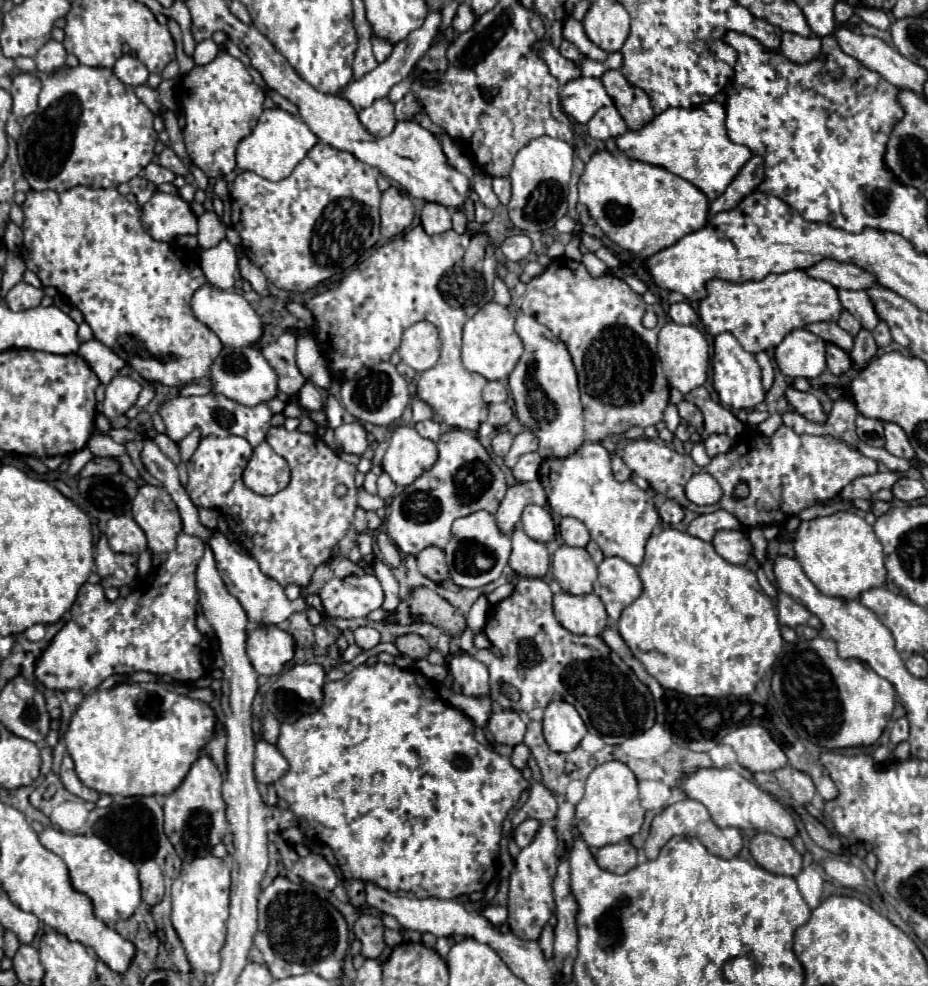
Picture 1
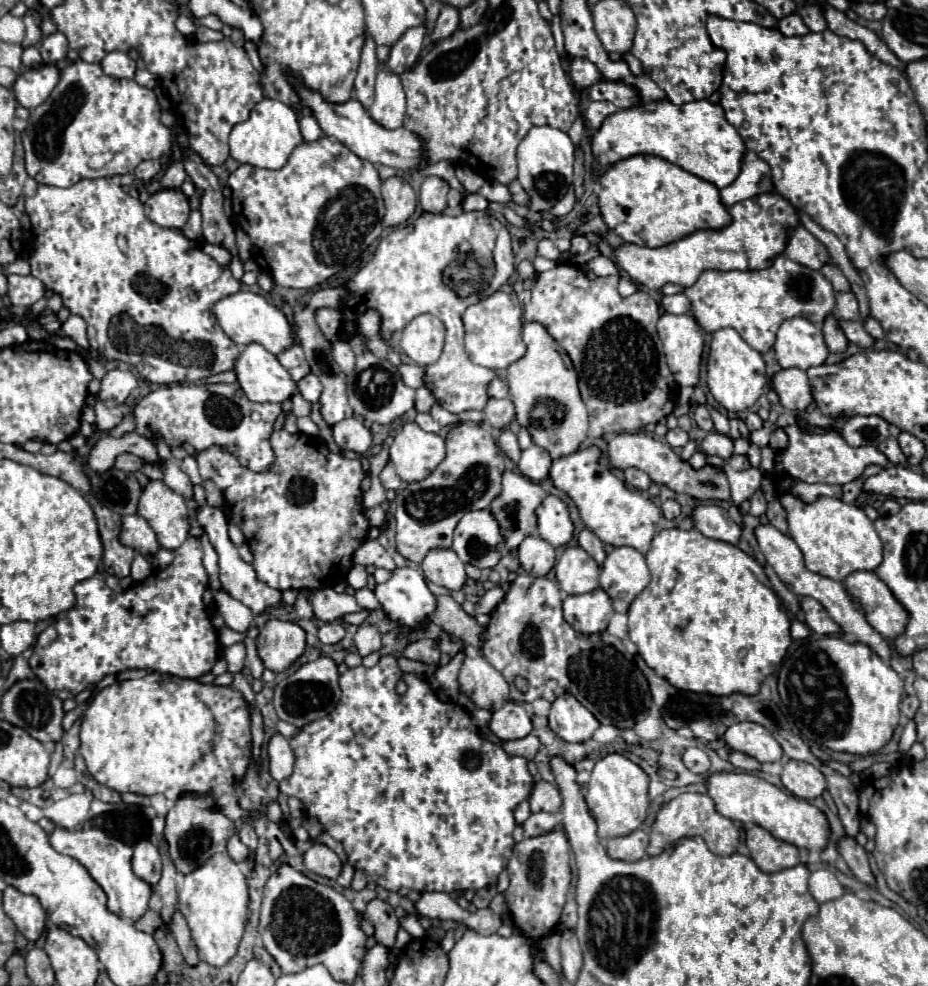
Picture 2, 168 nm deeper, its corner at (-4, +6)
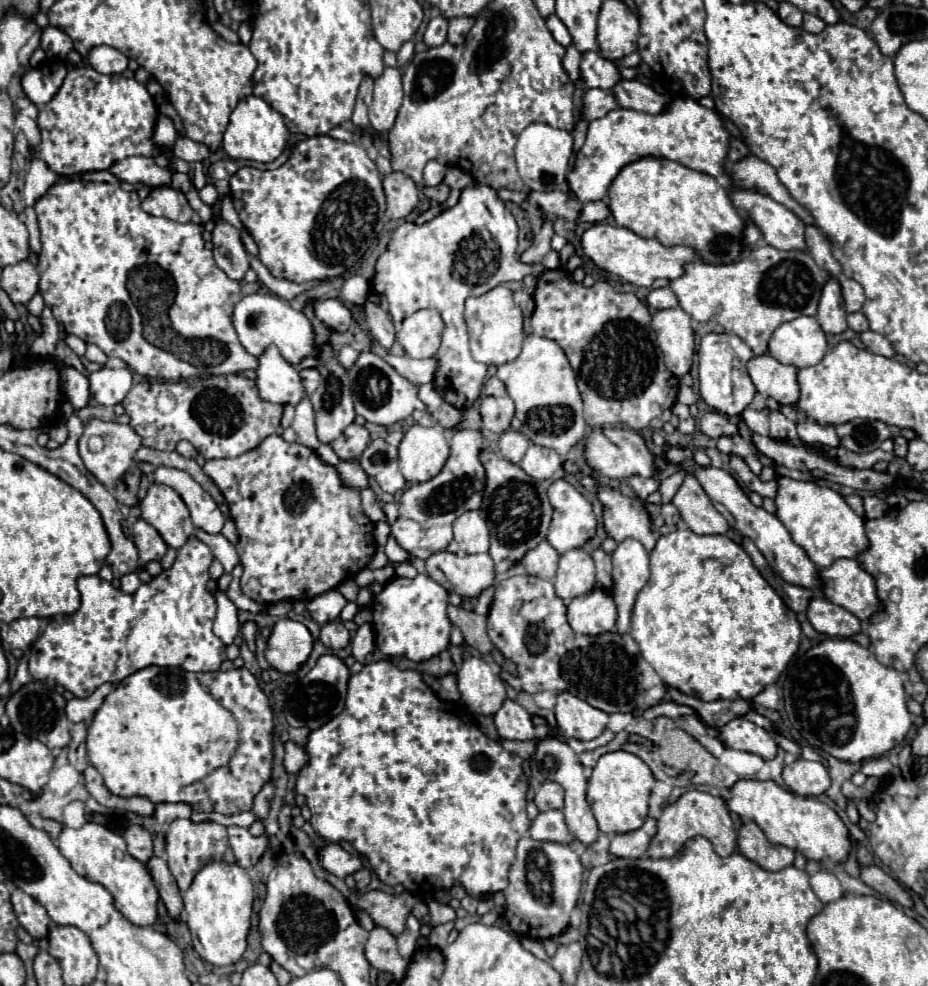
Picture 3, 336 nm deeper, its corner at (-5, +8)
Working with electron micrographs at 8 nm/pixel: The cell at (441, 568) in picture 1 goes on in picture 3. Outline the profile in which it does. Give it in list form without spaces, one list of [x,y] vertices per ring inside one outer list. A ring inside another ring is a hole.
[[[443,550],[427,558],[427,574],[445,590],[459,594],[461,598],[477,598],[495,582],[489,554],[459,556]]]

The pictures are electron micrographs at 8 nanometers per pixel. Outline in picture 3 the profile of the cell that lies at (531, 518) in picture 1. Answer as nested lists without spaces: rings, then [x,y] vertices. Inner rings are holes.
[[[555,480],[549,486],[549,502],[553,506],[553,522],[547,540],[559,554],[581,548],[595,536],[597,518],[593,506],[569,482]]]

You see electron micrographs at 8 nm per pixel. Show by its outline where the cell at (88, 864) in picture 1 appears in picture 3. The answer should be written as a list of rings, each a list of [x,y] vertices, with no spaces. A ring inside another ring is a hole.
[[[87,822],[83,828],[63,828],[61,836],[57,838],[57,846],[61,854],[71,862],[73,870],[81,876],[85,876],[91,882],[97,882],[105,886],[113,900],[115,908],[135,926],[151,926],[157,920],[157,902],[159,902],[159,892],[153,884],[151,874],[147,868],[129,856],[125,840],[121,834],[95,824]]]

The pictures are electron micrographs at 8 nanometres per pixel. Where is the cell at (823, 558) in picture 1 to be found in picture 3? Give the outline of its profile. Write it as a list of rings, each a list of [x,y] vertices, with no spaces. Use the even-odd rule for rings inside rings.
[[[777,476],[777,496],[773,500],[775,516],[789,530],[793,542],[801,546],[809,560],[819,568],[827,568],[839,558],[855,558],[869,546],[863,518],[845,504],[845,498],[839,492],[827,486]]]

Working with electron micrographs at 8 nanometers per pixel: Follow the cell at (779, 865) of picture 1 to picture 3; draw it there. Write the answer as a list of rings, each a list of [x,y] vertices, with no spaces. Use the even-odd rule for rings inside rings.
[[[745,822],[739,830],[739,852],[765,870],[783,870],[793,864],[795,852],[787,846],[771,844],[755,822]]]

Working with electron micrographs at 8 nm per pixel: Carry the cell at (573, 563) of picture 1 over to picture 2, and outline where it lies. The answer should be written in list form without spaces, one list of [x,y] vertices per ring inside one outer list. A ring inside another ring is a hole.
[[[568,546],[554,566],[556,582],[566,594],[584,594],[598,588],[600,568],[580,546]]]

